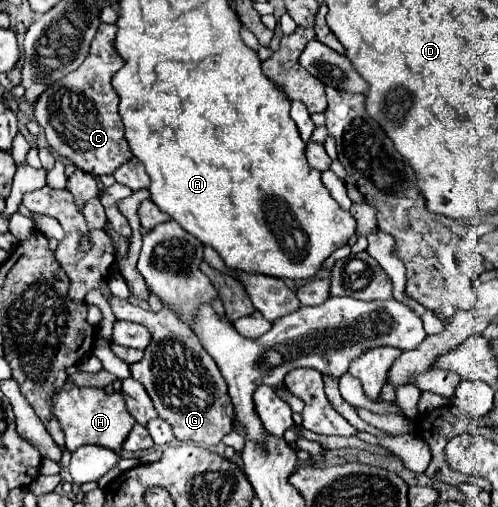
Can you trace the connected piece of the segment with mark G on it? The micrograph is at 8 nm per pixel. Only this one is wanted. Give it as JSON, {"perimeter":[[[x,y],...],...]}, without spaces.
{"perimeter":[[[119,298],[109,300],[109,304],[117,320],[143,324],[151,332],[151,344],[145,348],[143,360],[129,368],[131,376],[145,386],[159,416],[173,426],[175,438],[207,446],[219,444],[221,438],[233,430],[233,404],[217,364],[203,350],[195,334],[169,310],[151,312]]]}

